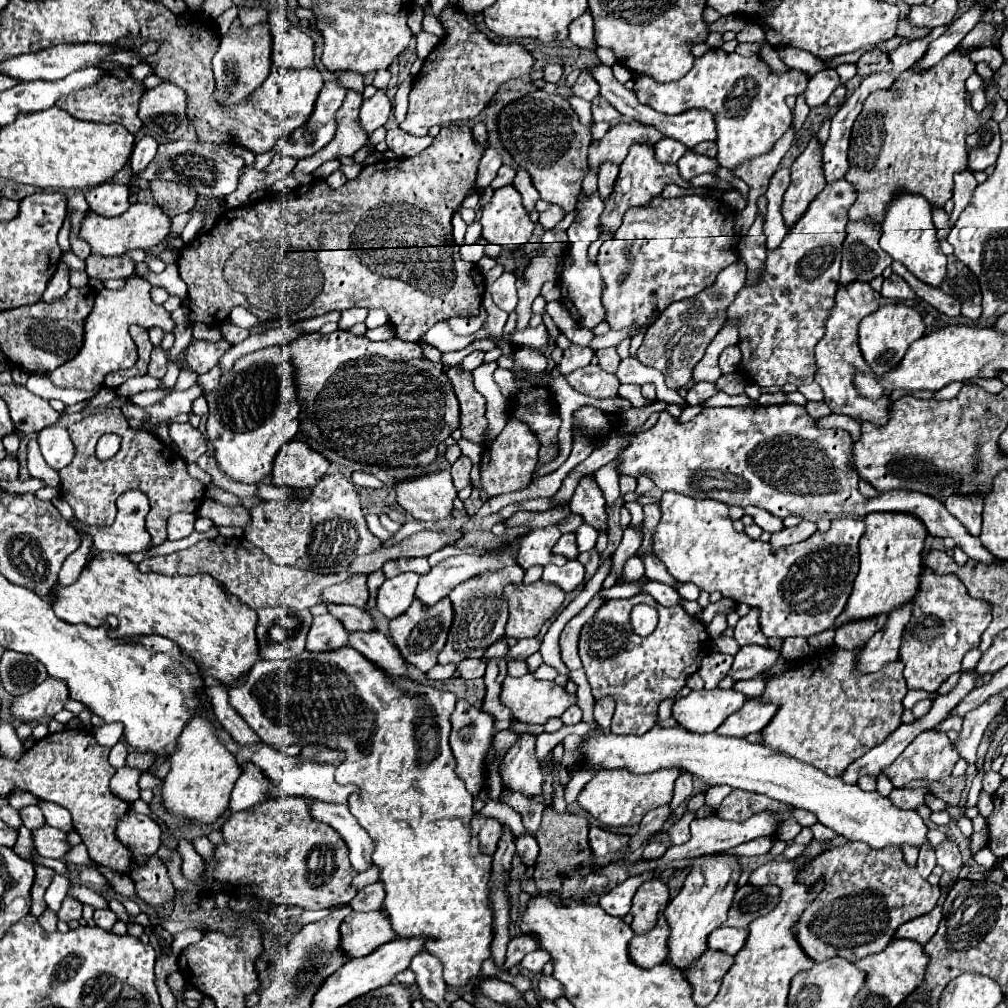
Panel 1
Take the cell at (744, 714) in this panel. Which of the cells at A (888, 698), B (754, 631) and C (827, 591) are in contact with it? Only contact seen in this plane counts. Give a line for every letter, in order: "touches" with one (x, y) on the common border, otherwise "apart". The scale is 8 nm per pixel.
A: touches (773, 714)
B: apart
C: apart

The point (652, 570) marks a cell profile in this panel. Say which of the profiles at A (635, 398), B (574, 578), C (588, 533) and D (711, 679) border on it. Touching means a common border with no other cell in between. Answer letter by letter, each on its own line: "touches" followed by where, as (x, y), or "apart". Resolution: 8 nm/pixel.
A: apart
B: apart
C: apart
D: apart

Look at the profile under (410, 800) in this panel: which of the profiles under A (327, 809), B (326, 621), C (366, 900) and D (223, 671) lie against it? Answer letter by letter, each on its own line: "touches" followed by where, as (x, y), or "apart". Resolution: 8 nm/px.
A: touches (366, 831)
B: touches (327, 650)
C: touches (384, 892)
D: touches (252, 666)

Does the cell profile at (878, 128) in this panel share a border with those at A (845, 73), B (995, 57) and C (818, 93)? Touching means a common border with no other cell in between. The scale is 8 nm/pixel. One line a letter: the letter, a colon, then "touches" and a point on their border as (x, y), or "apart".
A: apart
B: touches (970, 59)
C: apart

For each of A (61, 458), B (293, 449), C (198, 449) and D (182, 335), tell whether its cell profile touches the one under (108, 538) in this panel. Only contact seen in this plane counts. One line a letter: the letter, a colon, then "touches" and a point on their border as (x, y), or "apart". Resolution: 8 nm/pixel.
A: apart
B: apart
C: apart
D: apart

